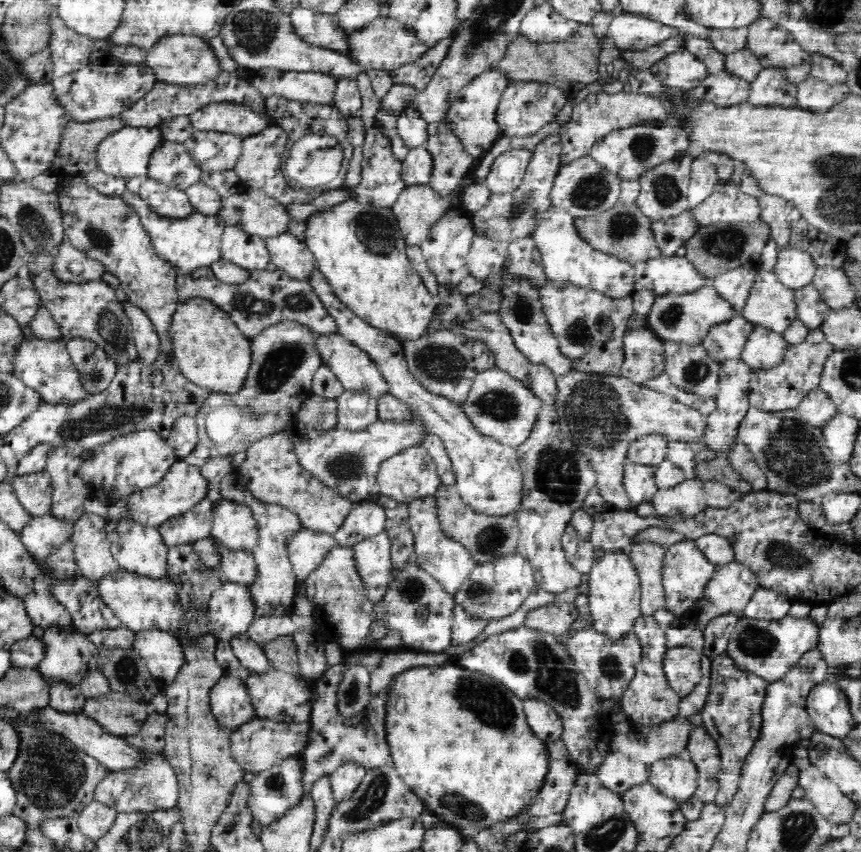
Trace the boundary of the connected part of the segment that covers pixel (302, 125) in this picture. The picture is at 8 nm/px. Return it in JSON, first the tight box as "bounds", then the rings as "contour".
{"bounds":[264,94,346,150],"contour":[[[277,94],[264,97],[264,100],[265,114],[271,118],[272,124],[287,132],[288,150],[294,142],[312,133],[324,132],[326,135],[336,136],[338,130],[346,132],[340,128],[341,113],[334,105],[302,104]]]}

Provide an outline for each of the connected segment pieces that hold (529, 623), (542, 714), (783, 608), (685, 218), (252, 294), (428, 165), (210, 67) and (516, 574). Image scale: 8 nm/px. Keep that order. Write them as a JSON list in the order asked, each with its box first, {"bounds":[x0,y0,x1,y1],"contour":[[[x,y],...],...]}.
[{"bounds":[520,602,579,637],"contour":[[[556,602],[530,610],[520,625],[558,637],[578,617],[579,611],[572,603]]]},{"bounds":[523,699,562,742],"contour":[[[523,699],[523,707],[530,728],[545,742],[558,741],[562,734],[562,721],[558,713],[543,700]]]},{"bounds":[743,588,793,620],"contour":[[[759,588],[745,606],[743,615],[758,620],[780,620],[788,614],[793,602],[778,592]]]},{"bounds":[650,211,697,255],"contour":[[[688,211],[666,220],[650,219],[650,229],[663,255],[672,255],[697,231],[694,219]]]},{"bounds":[175,266,337,338],"contour":[[[206,266],[197,268],[187,275],[177,274],[175,284],[178,286],[179,301],[194,296],[205,296],[228,313],[238,329],[248,338],[257,336],[262,330],[276,323],[286,322],[301,324],[314,334],[337,333],[336,323],[326,308],[323,308],[310,283],[290,276],[284,269],[251,271],[249,279],[244,284],[229,285],[215,275],[211,266]]]},{"bounds":[402,146,435,186],"contour":[[[426,146],[409,149],[402,163],[402,176],[408,186],[431,184],[435,160]]]},{"bounds":[145,35,224,87],"contour":[[[174,35],[160,39],[158,44],[147,54],[145,64],[153,69],[160,81],[179,87],[195,87],[216,80],[224,71],[214,49],[207,39],[199,36]]]},{"bounds":[453,553,536,622],"contour":[[[518,553],[506,555],[493,563],[477,564],[466,579],[466,584],[453,595],[455,606],[462,607],[466,615],[487,622],[510,616],[524,604],[530,594],[536,592],[533,572],[528,560]]]}]

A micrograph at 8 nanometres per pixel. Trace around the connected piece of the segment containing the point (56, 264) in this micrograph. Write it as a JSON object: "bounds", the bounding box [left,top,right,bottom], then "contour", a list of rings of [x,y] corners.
{"bounds":[52,242,105,284],"contour":[[[64,242],[53,260],[52,275],[64,284],[94,282],[104,273],[105,270],[100,263],[76,251],[68,242]]]}

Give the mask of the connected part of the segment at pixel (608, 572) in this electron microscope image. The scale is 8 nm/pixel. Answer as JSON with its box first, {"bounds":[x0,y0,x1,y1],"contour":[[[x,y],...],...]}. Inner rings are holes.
{"bounds":[587,553,642,641],"contour":[[[616,553],[596,561],[587,576],[588,608],[594,620],[591,628],[610,641],[622,640],[634,630],[636,619],[642,615],[641,587],[636,569],[628,561],[626,553]]]}

